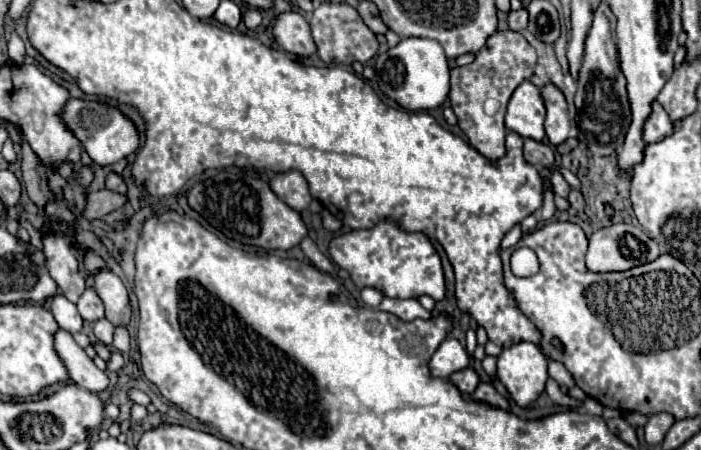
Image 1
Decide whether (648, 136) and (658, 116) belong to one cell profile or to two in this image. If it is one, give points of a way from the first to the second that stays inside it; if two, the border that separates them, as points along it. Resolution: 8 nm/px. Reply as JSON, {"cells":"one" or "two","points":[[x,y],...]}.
{"cells":"one","points":[[649,125]]}

